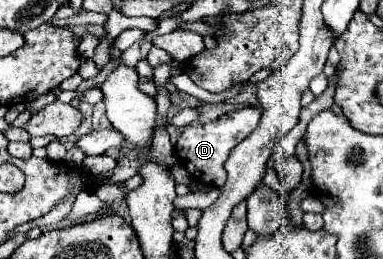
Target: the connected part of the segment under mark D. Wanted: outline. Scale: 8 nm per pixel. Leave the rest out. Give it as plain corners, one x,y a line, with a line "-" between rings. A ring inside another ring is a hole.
243,107
243,109
235,109
231,113
225,113
225,115
217,117
215,121
185,127
185,131
181,133
181,137
175,145
179,163
195,177
195,181
201,181
209,187
223,187
223,183
227,179
227,171
223,165
225,165
231,149
237,143
241,143
241,139
245,139
259,125
261,111
263,111
261,107

